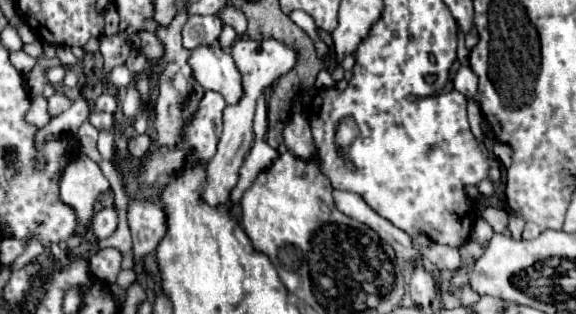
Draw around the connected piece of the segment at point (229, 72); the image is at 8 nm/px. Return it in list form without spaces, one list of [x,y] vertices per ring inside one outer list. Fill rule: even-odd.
[[[219,44],[193,48],[189,66],[193,70],[193,78],[205,90],[219,92],[227,104],[239,102],[239,94],[243,94],[239,70],[235,70],[235,62],[231,62],[231,56]]]

